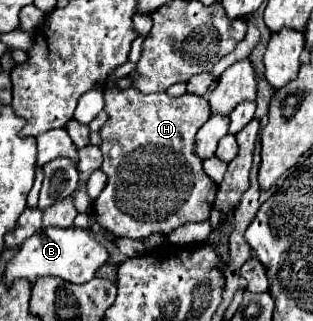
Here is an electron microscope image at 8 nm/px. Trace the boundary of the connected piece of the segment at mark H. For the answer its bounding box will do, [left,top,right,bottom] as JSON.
[94,88,218,240]

